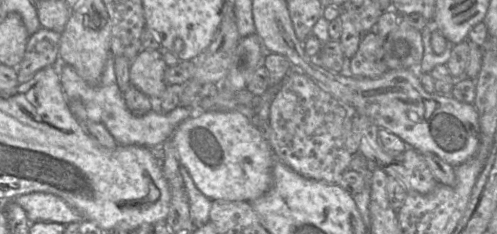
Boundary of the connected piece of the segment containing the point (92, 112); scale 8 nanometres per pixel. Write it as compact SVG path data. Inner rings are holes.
M109 54L104 71L101 76L100 83L97 86L88 85L77 74L74 68L69 64L65 64L63 67L62 75L61 75L61 86L62 86L64 95L67 99L67 104L69 104L69 101L71 100L81 100L82 104L85 107L88 119L92 122L103 124L106 127L106 129L109 131L109 133L114 137L116 143L121 146L135 145L135 146L147 147L150 149L158 149L164 142L170 139L170 137L175 132L177 127L183 121L187 120L188 118L190 118L196 113L191 108L177 107L173 111L167 114L163 114L161 112L151 110L150 112L148 112L143 116L140 116L140 117L134 116L128 109L125 102L124 95L118 87L115 68L114 68L114 56L112 56L112 54Z

